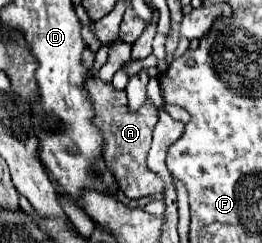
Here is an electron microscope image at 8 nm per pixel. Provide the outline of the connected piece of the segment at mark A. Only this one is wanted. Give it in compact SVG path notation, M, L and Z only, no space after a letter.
M91 77L85 83L93 103L93 123L101 127L101 135L105 135L105 163L107 169L119 181L119 187L127 199L141 199L163 191L163 181L147 169L147 151L151 147L151 133L157 123L157 107L151 99L147 99L137 111L129 111L125 91L117 91L111 83L101 81L99 77Z

